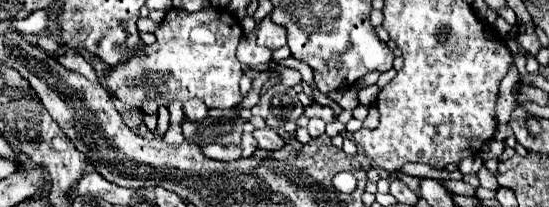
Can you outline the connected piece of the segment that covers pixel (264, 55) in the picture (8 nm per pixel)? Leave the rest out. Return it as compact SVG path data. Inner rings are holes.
M245 34L237 46L237 60L243 66L263 66L271 60L271 52L267 48L257 46L253 34Z

